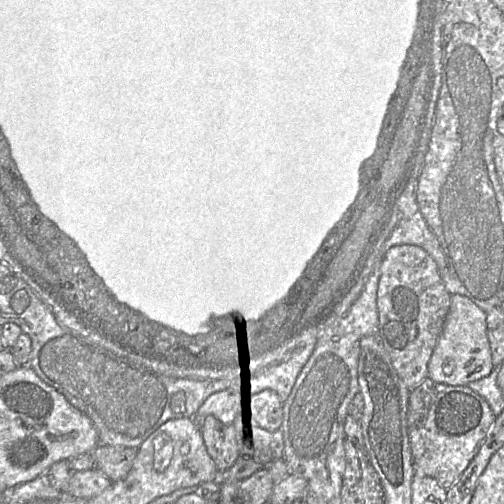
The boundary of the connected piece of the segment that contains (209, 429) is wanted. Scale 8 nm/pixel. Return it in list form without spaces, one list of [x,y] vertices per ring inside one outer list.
[[[208,415],[197,423],[207,453],[214,461],[217,470],[219,472],[227,470],[234,464],[239,452],[232,426],[213,415]]]

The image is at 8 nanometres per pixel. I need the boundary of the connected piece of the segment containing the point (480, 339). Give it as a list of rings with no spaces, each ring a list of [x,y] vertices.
[[[451,295],[449,312],[428,362],[427,377],[441,384],[466,386],[488,376],[494,367],[487,332],[486,313],[466,296]]]

